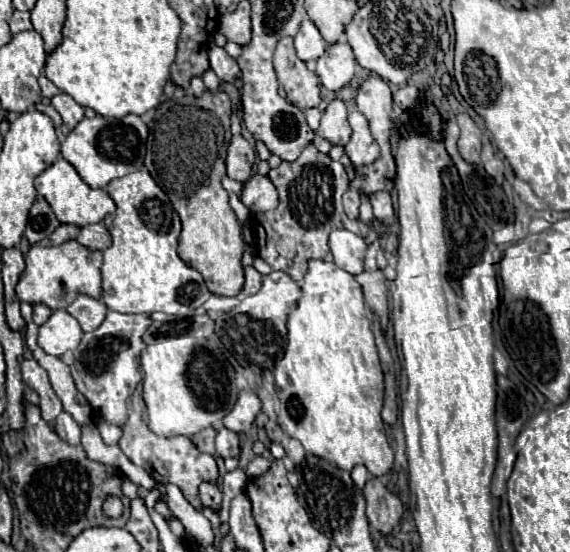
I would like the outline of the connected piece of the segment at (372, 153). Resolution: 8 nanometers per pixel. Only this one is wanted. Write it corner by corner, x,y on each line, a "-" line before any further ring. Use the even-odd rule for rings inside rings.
352,111
348,115
348,121
352,127
352,137
350,137
350,143
346,145
346,155
350,157
352,165
364,167
374,163
380,157
380,147
368,129
366,117
360,111

